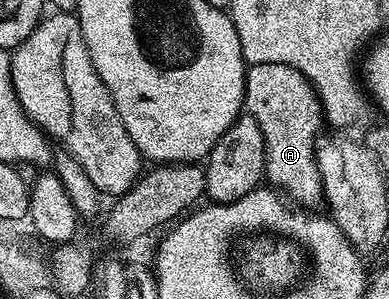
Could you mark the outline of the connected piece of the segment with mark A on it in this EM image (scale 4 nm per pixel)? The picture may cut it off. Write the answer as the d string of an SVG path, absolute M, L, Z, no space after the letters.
M261 62L247 68L243 103L246 111L257 122L257 126L261 126L261 134L265 142L266 183L282 190L287 199L294 203L308 210L318 209L318 204L324 203L324 195L315 151L321 136L319 127L324 127L325 117L319 95L315 93L315 87L293 66L281 66L277 62Z

